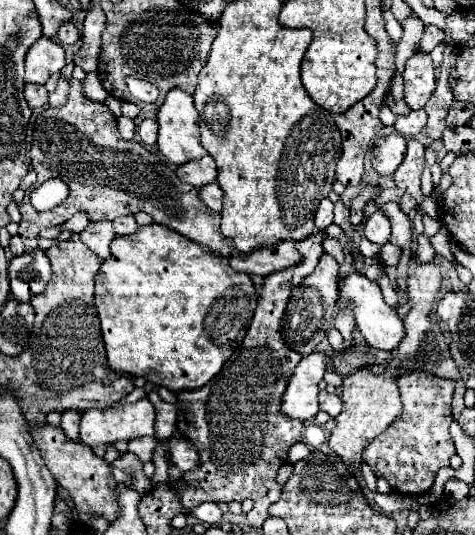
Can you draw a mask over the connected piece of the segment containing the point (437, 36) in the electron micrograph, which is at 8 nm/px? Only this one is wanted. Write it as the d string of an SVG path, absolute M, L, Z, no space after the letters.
M426 26L424 28L424 36L420 38L420 44L418 44L418 50L420 52L430 52L434 46L438 46L440 42L444 40L444 32L436 26Z

